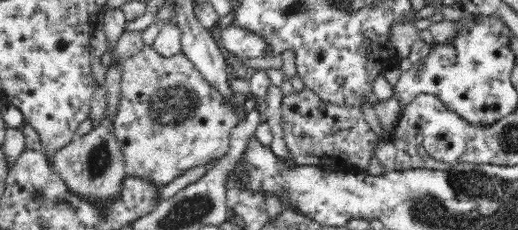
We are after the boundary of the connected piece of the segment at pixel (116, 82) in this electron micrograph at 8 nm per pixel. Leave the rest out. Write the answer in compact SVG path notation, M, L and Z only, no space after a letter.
M106 44L106 53L110 54L111 62L105 72L106 112L100 124L82 136L76 137L68 146L57 150L53 156L54 173L66 183L68 191L87 202L94 204L104 212L112 206L122 192L122 183L126 178L125 160L120 143L114 134L113 122L117 113L122 90L122 58L117 58L116 46L110 48Z

